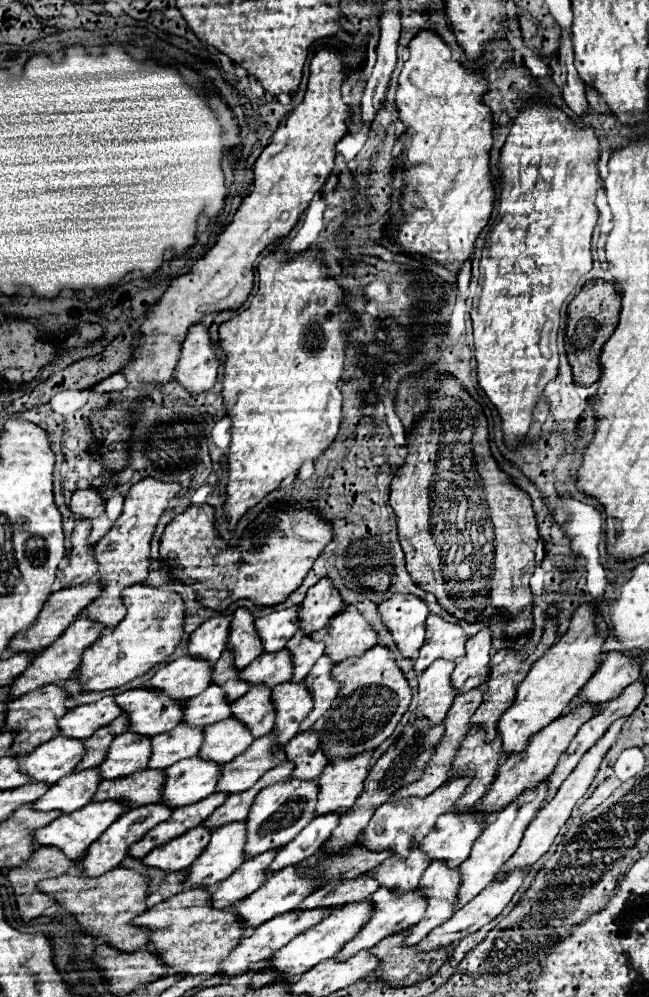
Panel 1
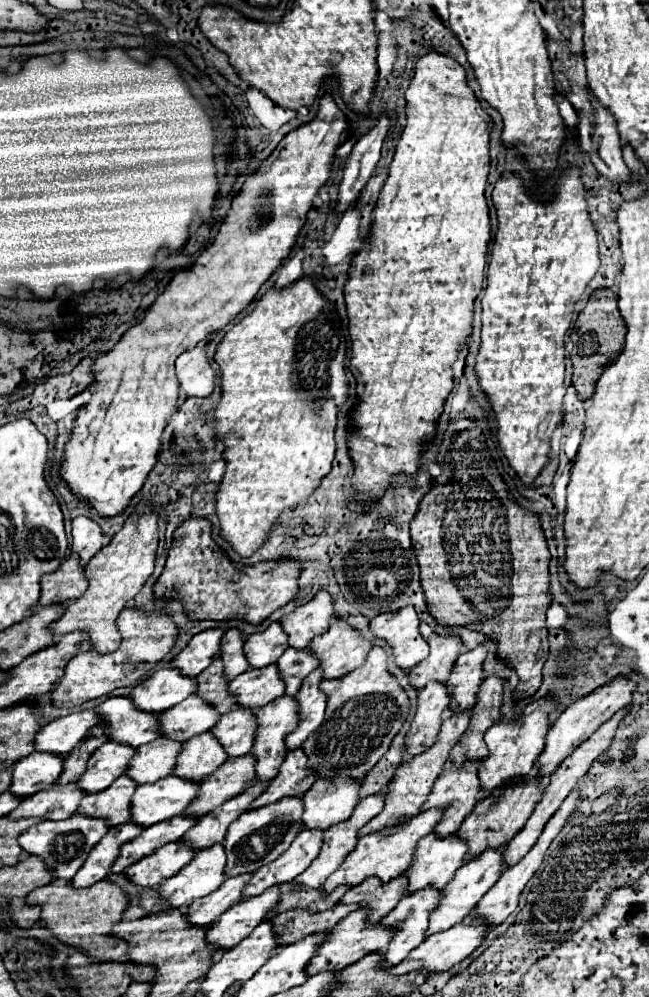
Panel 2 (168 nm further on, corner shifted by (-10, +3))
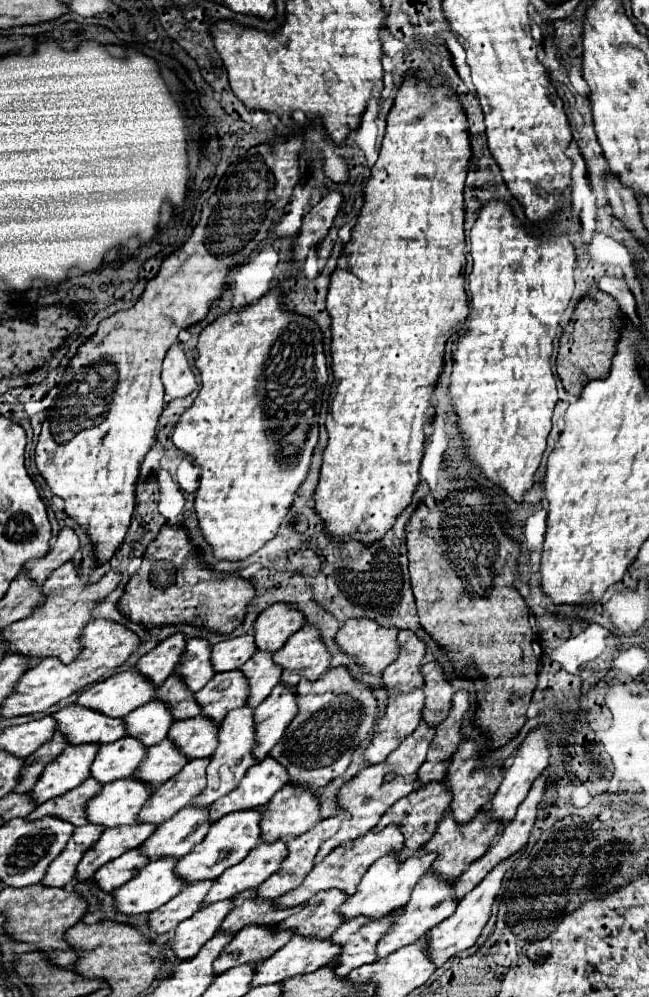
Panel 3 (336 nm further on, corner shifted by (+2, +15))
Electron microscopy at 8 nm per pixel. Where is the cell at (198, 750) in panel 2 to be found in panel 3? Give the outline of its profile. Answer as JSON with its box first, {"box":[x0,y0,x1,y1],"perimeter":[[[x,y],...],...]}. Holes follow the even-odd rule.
{"box":[135,737,187,785],"perimeter":[[[167,737],[159,745],[153,745],[149,749],[147,761],[139,765],[139,773],[135,777],[143,777],[145,781],[151,781],[151,785],[161,785],[167,779],[171,779],[175,773],[179,773],[185,765],[187,765],[187,757]]]}

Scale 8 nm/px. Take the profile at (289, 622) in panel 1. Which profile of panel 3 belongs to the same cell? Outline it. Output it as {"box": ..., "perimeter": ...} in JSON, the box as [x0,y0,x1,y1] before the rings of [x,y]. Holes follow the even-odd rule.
{"box":[213,633,257,671],"perimeter":[[[247,633],[241,637],[229,637],[225,641],[219,641],[213,645],[213,665],[215,671],[231,671],[239,669],[243,663],[247,663],[257,653],[255,635]]]}

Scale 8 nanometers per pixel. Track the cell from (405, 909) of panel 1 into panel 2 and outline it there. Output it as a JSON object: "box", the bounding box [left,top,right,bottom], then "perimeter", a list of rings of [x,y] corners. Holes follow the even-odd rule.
{"box":[305,909,393,977],"perimeter":[[[357,909],[353,913],[349,913],[345,919],[341,919],[331,931],[329,935],[325,937],[325,941],[319,945],[319,949],[315,951],[315,955],[311,957],[311,961],[307,963],[307,969],[305,973],[311,977],[311,975],[317,975],[317,973],[323,973],[323,971],[341,971],[345,969],[347,965],[353,965],[357,963],[361,957],[369,955],[369,953],[383,953],[383,949],[387,949],[391,937],[393,937],[393,931],[391,927],[383,927],[379,923],[375,925],[367,925],[367,911],[365,909]]]}

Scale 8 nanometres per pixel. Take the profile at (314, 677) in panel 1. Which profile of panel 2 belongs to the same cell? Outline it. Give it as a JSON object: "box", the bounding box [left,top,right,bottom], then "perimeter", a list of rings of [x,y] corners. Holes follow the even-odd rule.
{"box":[287,669,325,751],"perimeter":[[[315,669],[303,679],[299,693],[295,693],[295,701],[299,701],[299,729],[287,735],[287,751],[297,749],[309,733],[313,733],[325,715],[325,695],[319,691],[321,669]]]}

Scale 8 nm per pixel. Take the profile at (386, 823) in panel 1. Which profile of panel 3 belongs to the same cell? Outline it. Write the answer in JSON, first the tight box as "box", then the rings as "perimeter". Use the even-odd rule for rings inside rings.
{"box":[275,823,405,907],"perimeter":[[[393,823],[387,825],[387,827],[383,827],[379,833],[371,833],[369,831],[363,837],[357,837],[353,841],[347,841],[347,843],[335,847],[321,863],[317,863],[313,867],[313,871],[305,877],[305,881],[297,889],[293,889],[293,891],[285,893],[283,897],[279,897],[275,901],[275,905],[277,907],[293,907],[293,905],[299,905],[299,903],[309,901],[315,893],[325,891],[325,889],[333,889],[333,887],[337,887],[337,889],[341,889],[341,891],[345,891],[345,893],[351,895],[351,893],[355,893],[355,889],[357,889],[363,873],[367,871],[367,865],[371,865],[373,861],[377,861],[379,857],[383,857],[387,853],[401,851],[403,849],[403,843],[405,843],[405,837],[401,833],[401,827],[399,825],[393,825]]]}

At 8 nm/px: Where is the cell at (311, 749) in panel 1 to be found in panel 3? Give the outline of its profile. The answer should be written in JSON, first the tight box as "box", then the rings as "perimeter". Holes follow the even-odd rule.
{"box":[211,755,287,821],"perimeter":[[[267,755],[245,773],[243,781],[227,797],[221,797],[215,801],[215,805],[211,805],[211,821],[217,821],[223,817],[223,813],[261,807],[287,783],[287,769],[271,755]]]}

